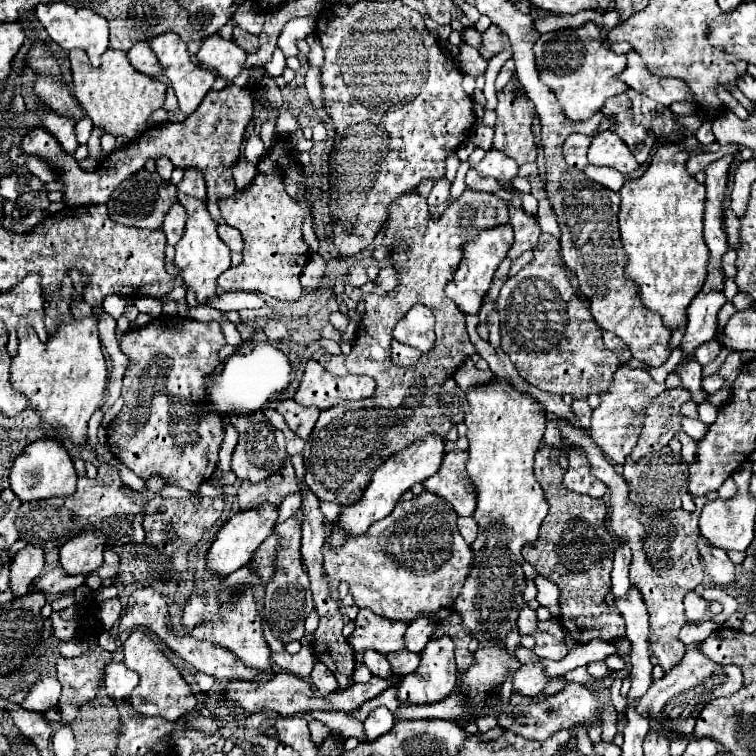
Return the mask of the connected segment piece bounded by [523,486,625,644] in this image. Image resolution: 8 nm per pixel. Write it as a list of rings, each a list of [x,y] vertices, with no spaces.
[[[551,486],[545,488],[545,498],[549,504],[549,514],[541,524],[535,544],[523,546],[523,558],[539,574],[559,586],[559,620],[575,642],[587,644],[595,638],[615,642],[617,638],[623,638],[623,616],[611,610],[605,602],[605,594],[611,586],[613,562],[613,538],[605,528],[607,504],[603,502],[603,498],[589,498],[585,494],[569,490],[567,496],[559,496],[559,492],[555,492],[555,488]]]

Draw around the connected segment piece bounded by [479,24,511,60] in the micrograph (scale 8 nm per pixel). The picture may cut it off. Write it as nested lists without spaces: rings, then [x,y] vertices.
[[[491,24],[491,26],[483,32],[483,48],[479,48],[481,58],[489,60],[493,54],[497,54],[497,52],[501,52],[501,50],[507,50],[507,48],[511,48],[507,34],[505,34],[499,26]]]

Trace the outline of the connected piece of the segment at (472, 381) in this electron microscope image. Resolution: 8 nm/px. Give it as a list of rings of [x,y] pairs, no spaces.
[[[468,358],[454,373],[453,378],[458,386],[467,392],[469,388],[481,386],[481,384],[489,384],[493,374],[489,370],[478,370],[475,363]]]

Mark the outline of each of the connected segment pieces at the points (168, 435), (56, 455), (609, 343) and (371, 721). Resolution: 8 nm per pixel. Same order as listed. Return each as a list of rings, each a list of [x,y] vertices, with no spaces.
[[[163,314],[139,330],[121,336],[121,352],[129,356],[123,378],[123,408],[107,426],[107,444],[115,458],[131,468],[141,480],[161,476],[167,484],[195,492],[217,468],[217,452],[223,440],[223,416],[213,410],[207,382],[219,364],[219,350],[225,338],[219,322],[199,322],[183,316]]]
[[[39,438],[33,444],[29,444],[13,462],[9,470],[9,484],[15,496],[21,502],[41,500],[41,498],[53,498],[53,496],[71,496],[75,492],[77,474],[73,468],[73,460],[67,454],[65,446],[59,440],[53,438]]]
[[[603,332],[603,342],[605,342],[605,346],[607,346],[609,350],[613,350],[613,352],[627,350],[625,344],[619,340],[619,336],[615,336],[615,334],[611,334],[611,332]]]
[[[375,708],[367,720],[365,720],[365,734],[371,740],[379,738],[379,734],[385,734],[393,728],[393,722],[395,722],[395,716],[391,716],[391,712],[387,712],[387,708]]]

